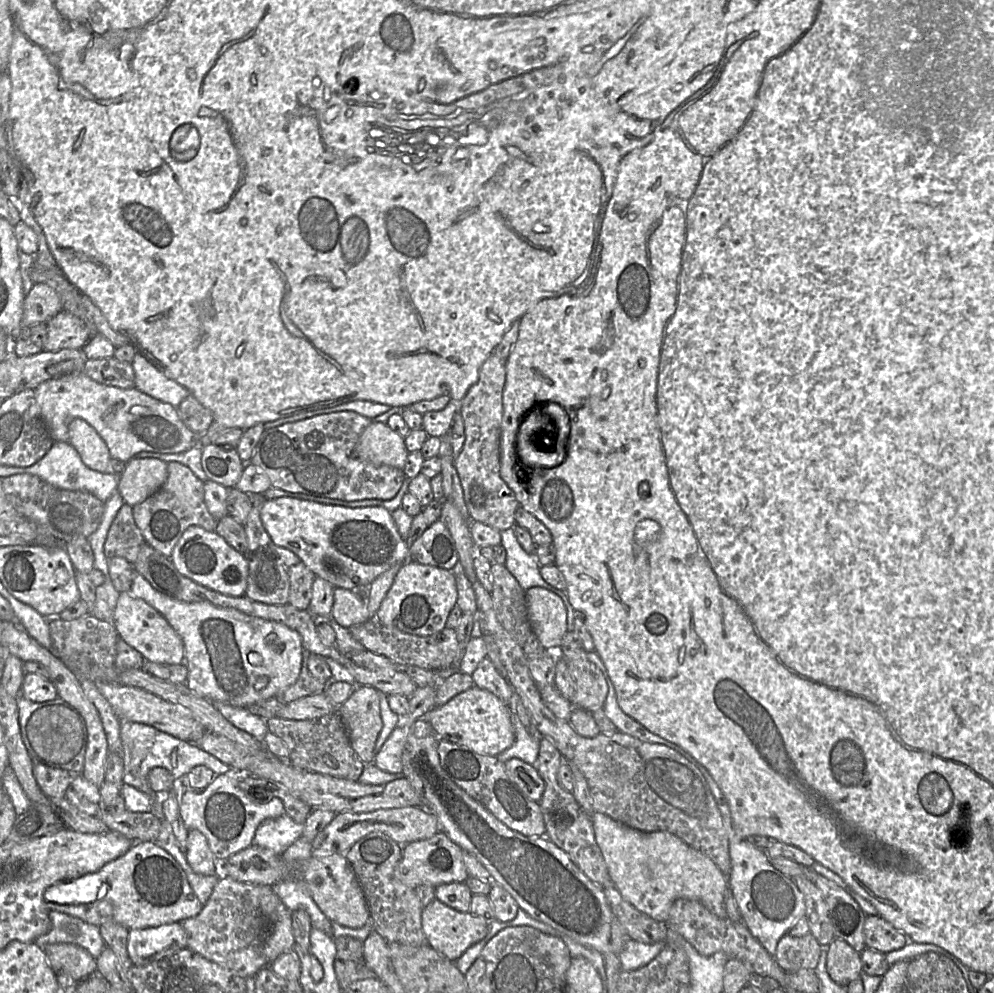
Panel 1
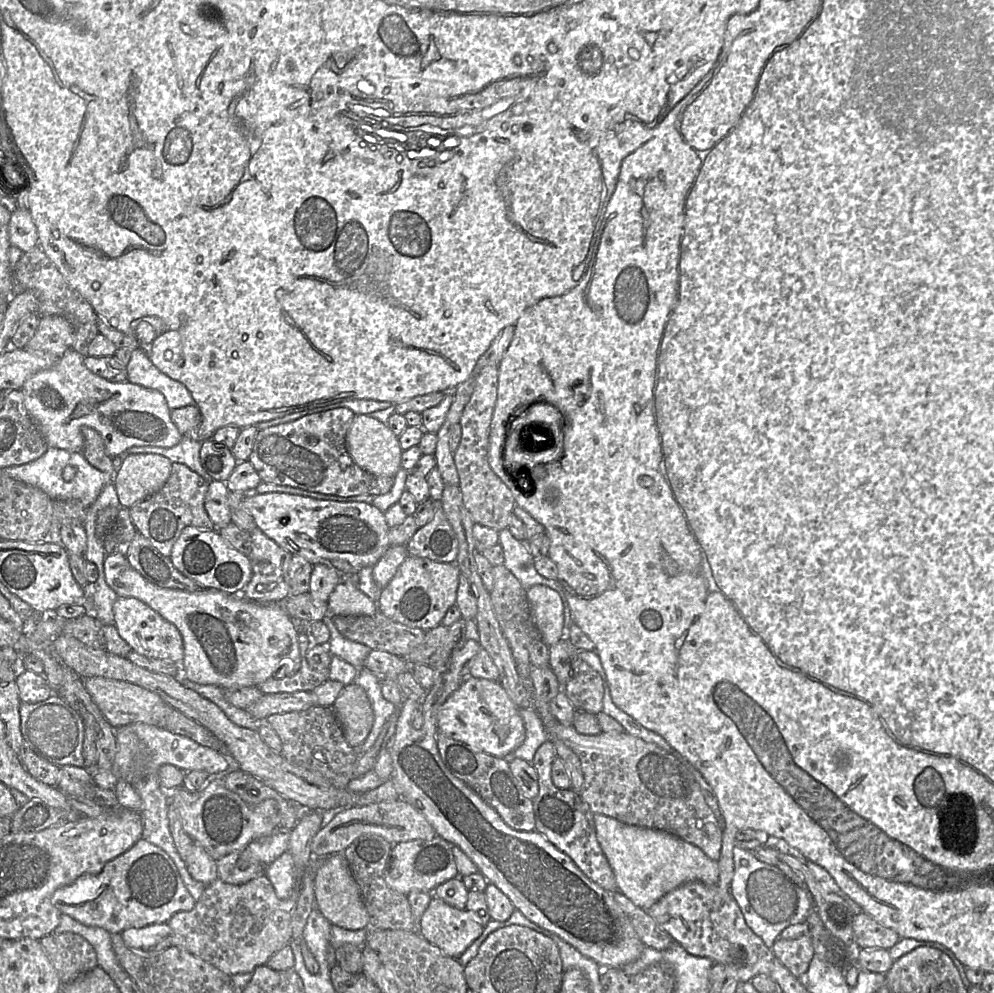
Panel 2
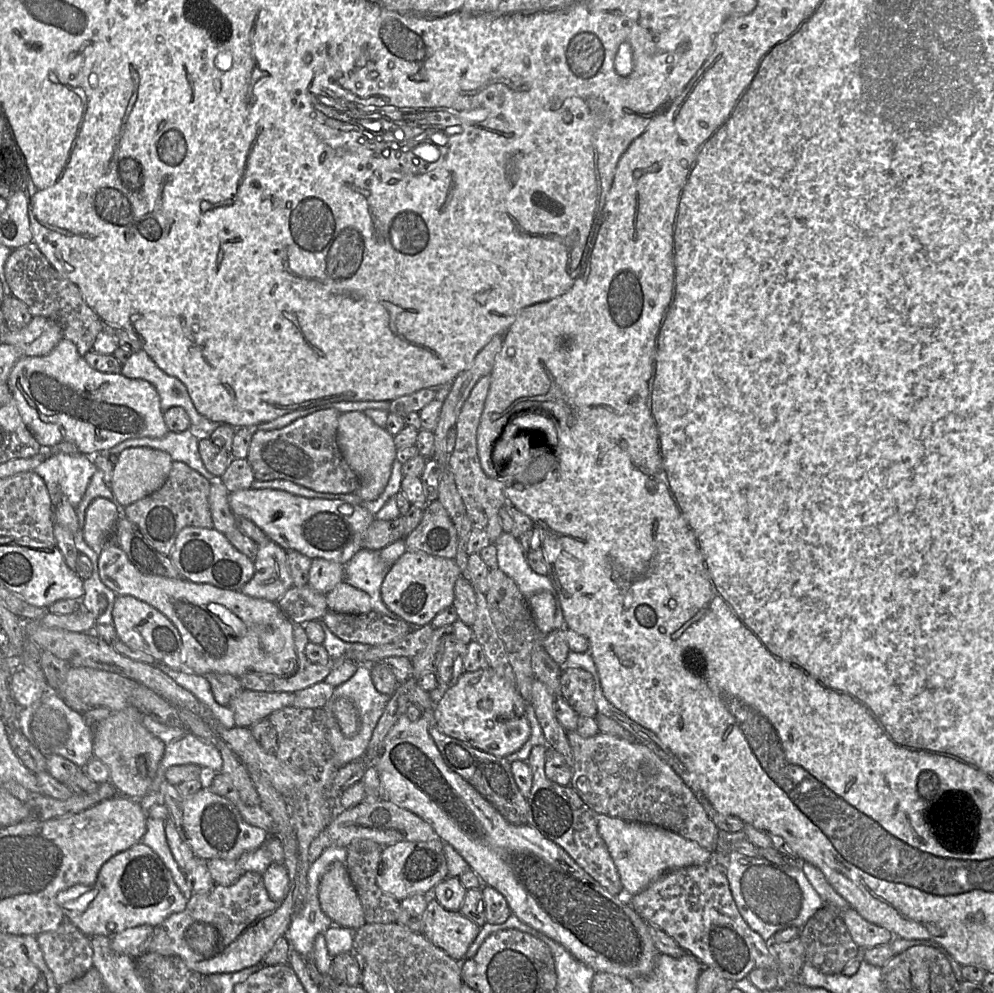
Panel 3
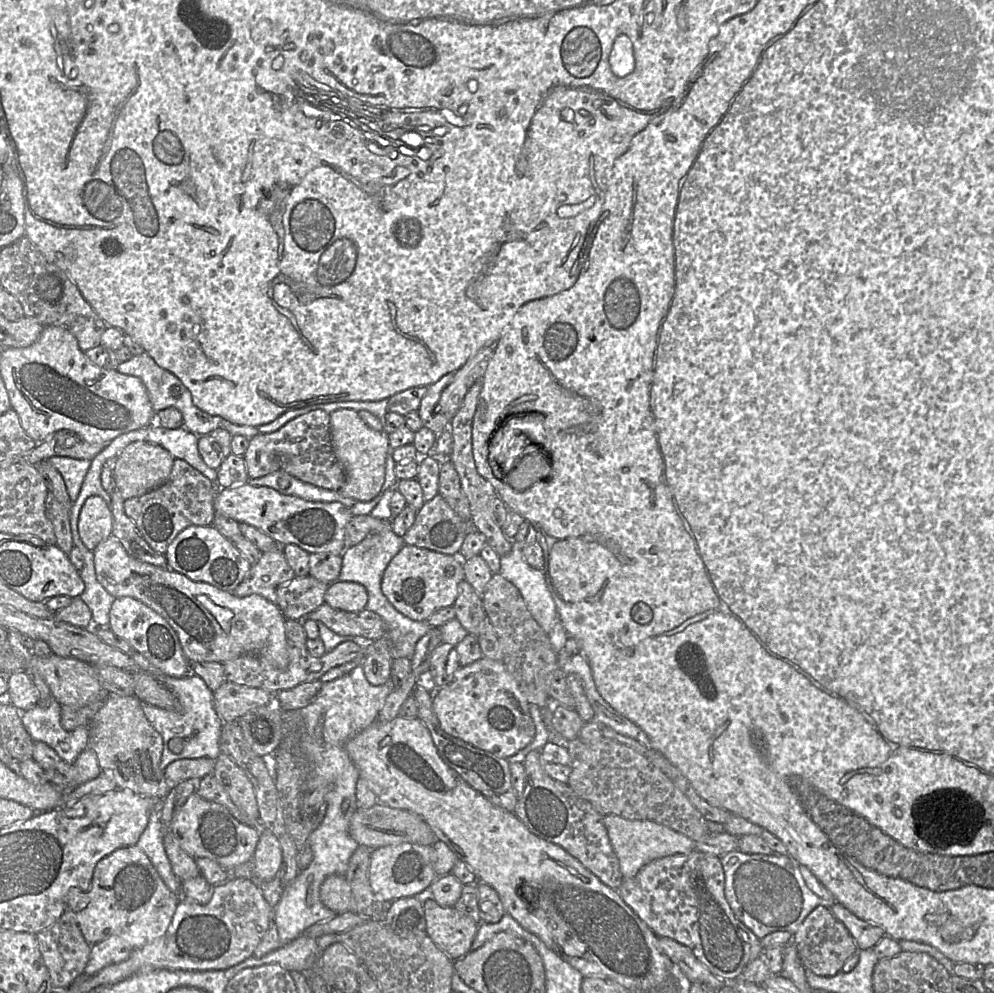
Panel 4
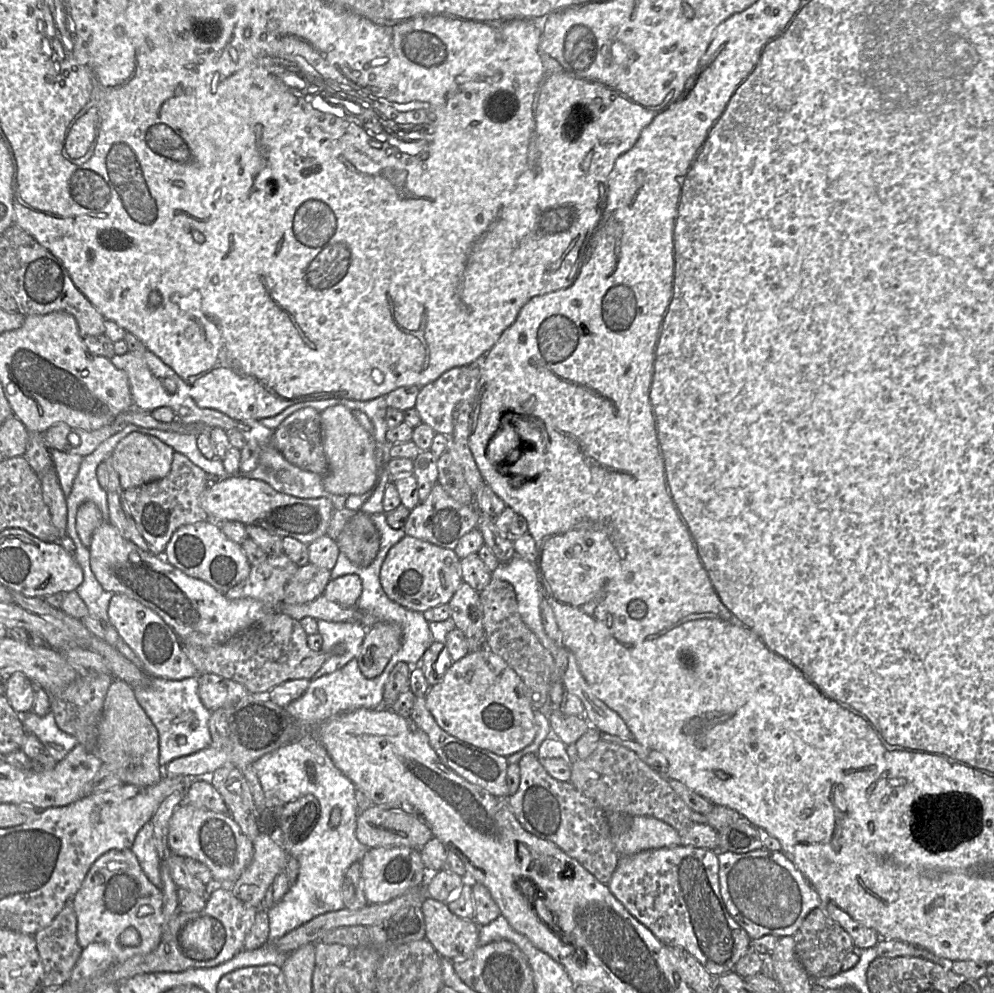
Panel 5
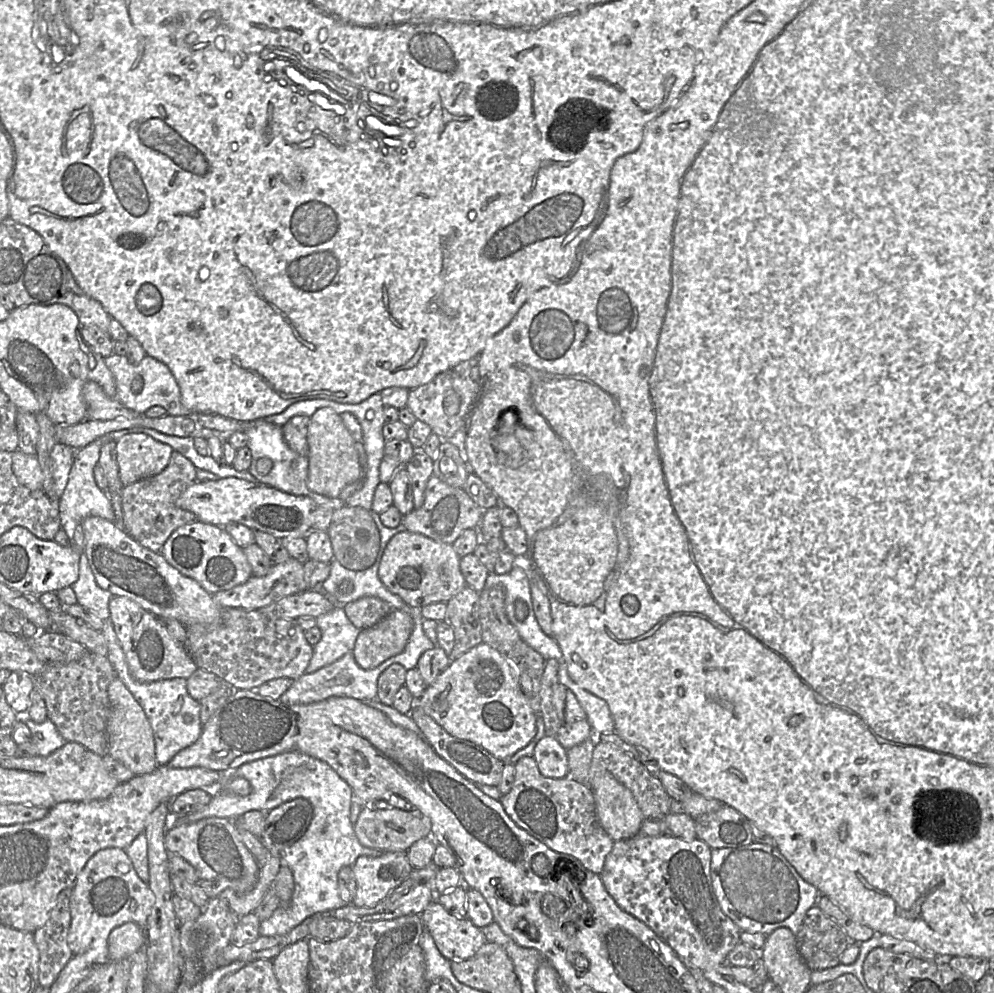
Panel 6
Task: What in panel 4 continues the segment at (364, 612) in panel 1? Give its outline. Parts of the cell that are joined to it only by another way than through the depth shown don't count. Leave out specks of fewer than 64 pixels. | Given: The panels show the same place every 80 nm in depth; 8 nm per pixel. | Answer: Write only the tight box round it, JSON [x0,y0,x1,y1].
[324,581,368,612]

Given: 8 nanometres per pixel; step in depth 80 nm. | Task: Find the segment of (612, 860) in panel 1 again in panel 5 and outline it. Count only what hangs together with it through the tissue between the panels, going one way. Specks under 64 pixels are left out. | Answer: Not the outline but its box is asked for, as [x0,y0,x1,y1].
[613,816,682,856]

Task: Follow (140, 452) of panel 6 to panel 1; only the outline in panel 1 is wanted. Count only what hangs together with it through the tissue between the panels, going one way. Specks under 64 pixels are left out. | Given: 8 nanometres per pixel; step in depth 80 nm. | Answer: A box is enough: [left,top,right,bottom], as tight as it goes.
[118,458,168,506]

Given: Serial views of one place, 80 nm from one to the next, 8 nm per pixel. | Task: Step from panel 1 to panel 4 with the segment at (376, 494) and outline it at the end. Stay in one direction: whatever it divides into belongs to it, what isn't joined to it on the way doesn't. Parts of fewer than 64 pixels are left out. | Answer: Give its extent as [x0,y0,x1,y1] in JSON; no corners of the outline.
[243,409,345,491]

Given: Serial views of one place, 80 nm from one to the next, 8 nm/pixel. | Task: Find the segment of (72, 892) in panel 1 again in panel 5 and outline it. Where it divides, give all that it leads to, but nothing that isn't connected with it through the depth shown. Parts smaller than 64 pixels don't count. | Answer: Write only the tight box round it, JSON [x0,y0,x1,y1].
[72,849,164,965]

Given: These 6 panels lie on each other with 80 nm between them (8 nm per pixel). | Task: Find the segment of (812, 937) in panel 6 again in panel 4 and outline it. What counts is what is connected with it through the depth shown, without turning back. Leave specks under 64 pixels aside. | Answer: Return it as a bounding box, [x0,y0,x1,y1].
[793,906,859,976]

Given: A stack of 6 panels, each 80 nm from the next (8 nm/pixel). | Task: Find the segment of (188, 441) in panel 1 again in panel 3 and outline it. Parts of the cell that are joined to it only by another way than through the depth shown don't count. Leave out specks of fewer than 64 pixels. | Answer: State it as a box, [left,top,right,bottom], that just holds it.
[7,338,169,456]

